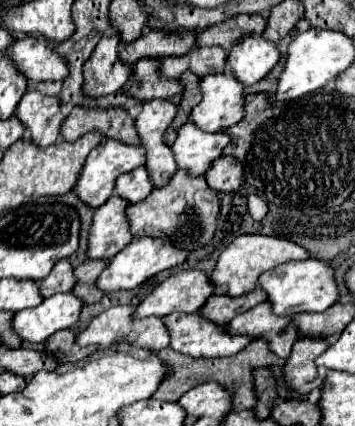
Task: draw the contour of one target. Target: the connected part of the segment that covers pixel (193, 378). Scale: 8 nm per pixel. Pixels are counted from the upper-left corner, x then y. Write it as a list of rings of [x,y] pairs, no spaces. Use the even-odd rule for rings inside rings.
[[[254,340],[252,344],[248,344],[248,348],[244,348],[244,352],[238,352],[236,356],[228,356],[228,358],[190,358],[186,354],[174,352],[172,348],[164,348],[160,352],[156,352],[164,362],[168,362],[172,368],[172,374],[162,382],[162,386],[156,390],[156,394],[152,398],[162,400],[162,402],[176,402],[180,400],[182,394],[186,394],[190,388],[194,388],[196,384],[204,384],[208,380],[216,380],[218,384],[224,384],[224,388],[228,388],[234,394],[234,410],[246,410],[246,408],[254,408],[256,406],[256,392],[254,392],[254,376],[252,370],[258,366],[284,366],[286,360],[278,358],[270,348],[266,340]]]

